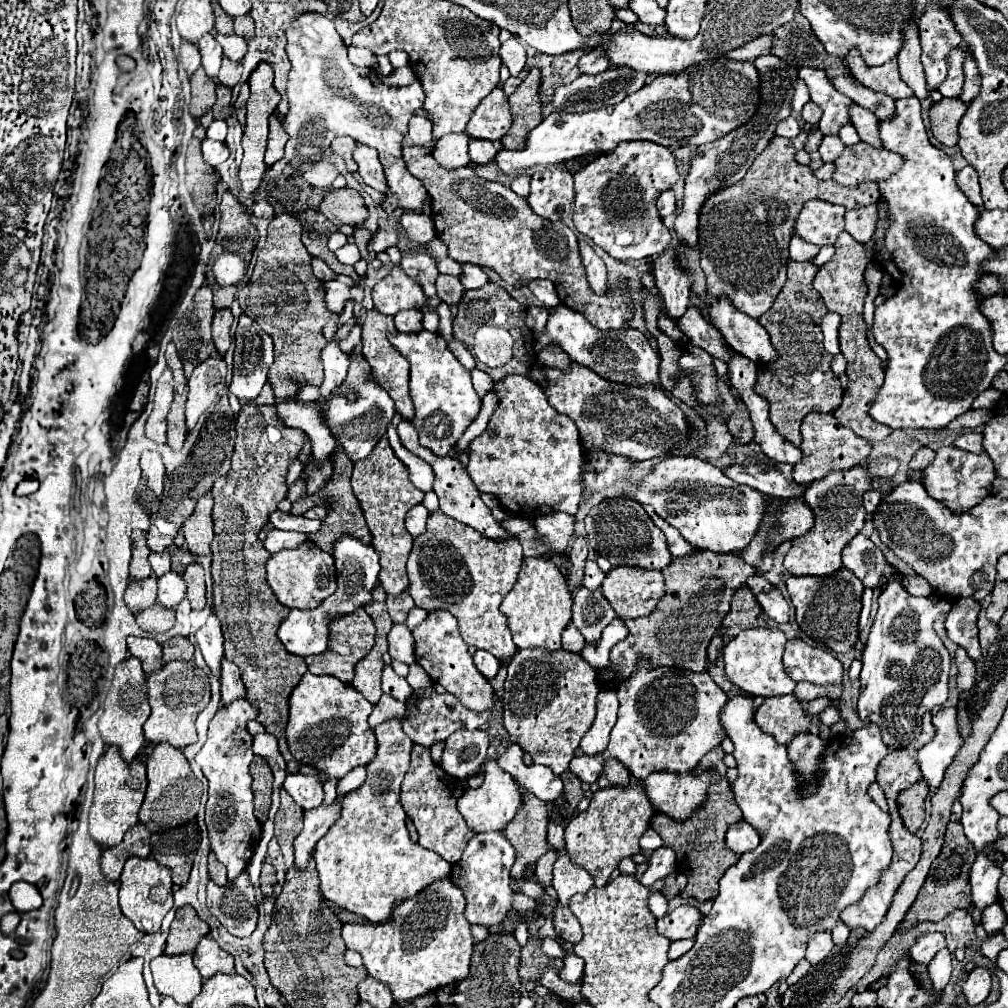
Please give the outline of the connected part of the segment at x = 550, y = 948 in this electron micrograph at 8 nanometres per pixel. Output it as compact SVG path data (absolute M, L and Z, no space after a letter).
M543 938L541 942L541 950L544 954L548 955L550 958L560 958L563 950L557 945L557 941L551 938Z

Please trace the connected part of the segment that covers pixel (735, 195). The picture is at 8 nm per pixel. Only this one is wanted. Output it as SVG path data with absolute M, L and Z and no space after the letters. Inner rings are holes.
M800 131L800 135L794 139L784 137L774 137L772 143L756 157L752 167L748 169L746 177L722 191L718 191L706 205L702 207L702 217L700 217L700 267L706 273L706 287L712 297L726 295L734 303L736 309L742 313L748 313L750 317L760 317L766 313L776 295L780 293L782 285L786 283L786 247L788 247L788 237L794 235L794 217L800 213L802 205L810 199L824 199L828 203L838 203L838 205L870 205L878 201L878 185L874 181L862 183L858 187L844 187L838 185L836 181L820 181L812 175L812 169L806 165L800 165L794 161L794 153L804 147L808 133Z

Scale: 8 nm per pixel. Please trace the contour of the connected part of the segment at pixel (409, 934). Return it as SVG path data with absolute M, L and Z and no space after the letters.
M446 875L394 907L384 923L346 923L342 927L342 937L348 949L362 955L368 975L384 981L390 987L394 1001L402 1005L428 991L468 977L474 939L470 923L464 917L464 907L466 899L462 889Z

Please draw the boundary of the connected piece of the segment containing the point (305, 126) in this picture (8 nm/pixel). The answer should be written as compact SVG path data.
M298 13L286 29L286 37L286 53L292 63L288 73L290 109L282 121L290 135L286 143L286 161L294 169L310 169L320 161L322 151L330 147L334 137L350 135L358 143L376 147L380 153L388 183L382 209L386 213L396 209L422 213L428 193L416 177L406 173L402 161L402 139L408 131L408 121L414 115L414 109L420 109L424 101L420 81L414 81L410 87L388 87L378 79L376 71L352 65L334 23L322 13Z

